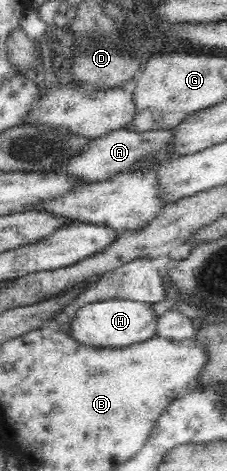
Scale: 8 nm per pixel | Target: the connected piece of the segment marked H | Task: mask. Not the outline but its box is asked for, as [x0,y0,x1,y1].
[70,300,158,348]

